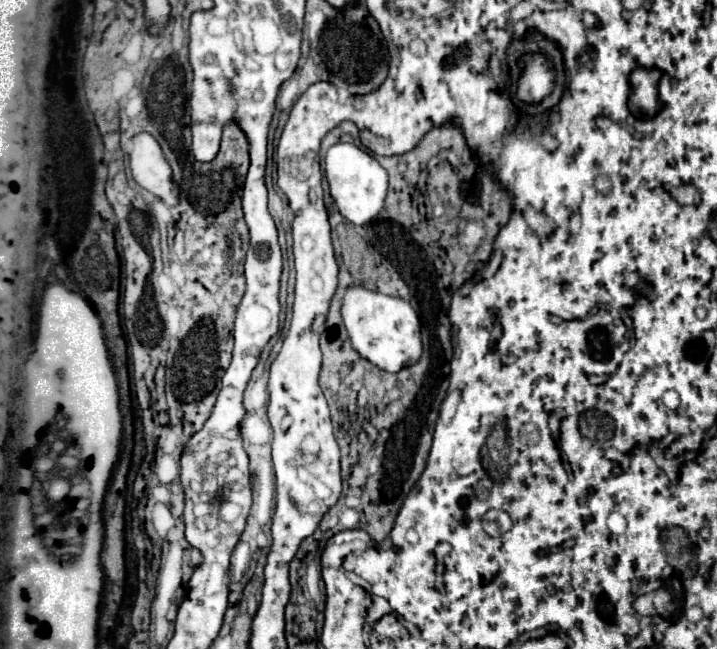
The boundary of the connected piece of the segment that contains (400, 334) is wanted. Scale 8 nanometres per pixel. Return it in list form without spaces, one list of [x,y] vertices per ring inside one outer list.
[[[352,285],[348,293],[344,293],[344,325],[352,347],[360,353],[360,357],[368,359],[382,371],[396,373],[421,357],[420,319],[414,309],[398,297],[370,291],[362,285]]]

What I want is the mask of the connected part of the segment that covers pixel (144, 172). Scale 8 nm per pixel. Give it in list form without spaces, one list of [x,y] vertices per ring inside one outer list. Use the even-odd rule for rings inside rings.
[[[138,133],[130,153],[134,181],[146,191],[160,197],[166,205],[178,205],[178,185],[172,181],[172,169],[164,159],[158,141],[150,133]]]

